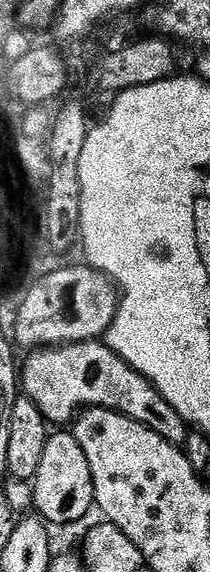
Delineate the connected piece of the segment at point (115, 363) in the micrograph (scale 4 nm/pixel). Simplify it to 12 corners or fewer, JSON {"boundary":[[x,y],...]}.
{"boundary":[[105,341],[20,366],[46,421],[104,408],[185,447],[185,420]]}

